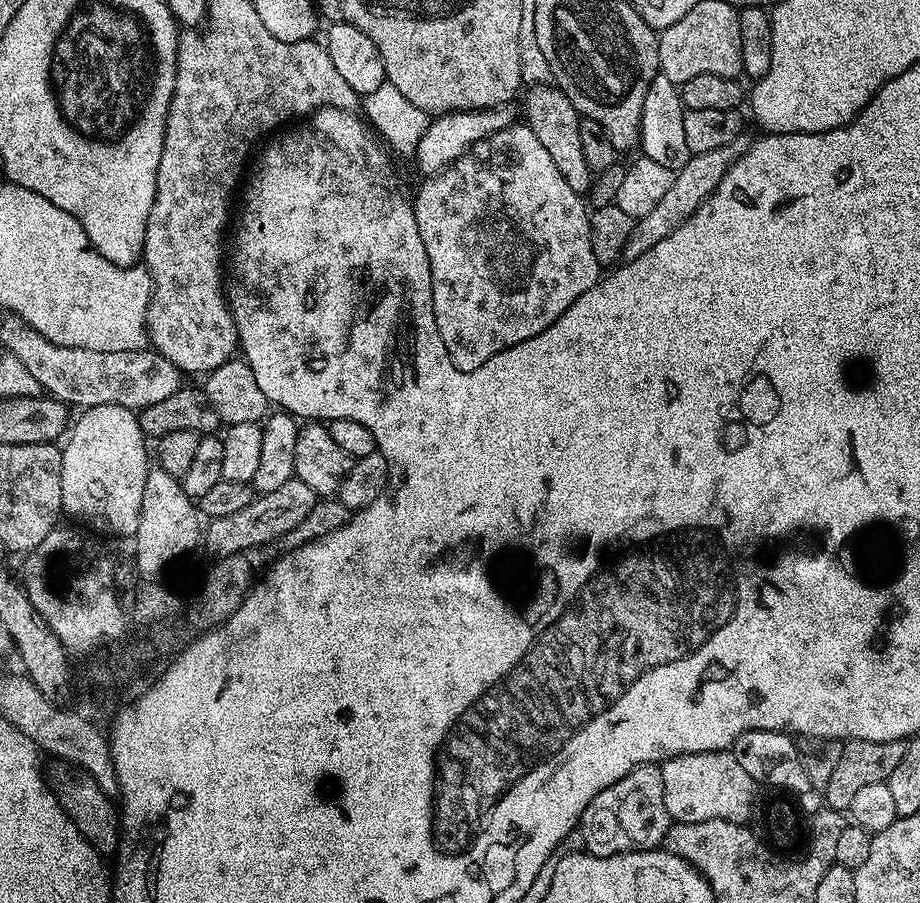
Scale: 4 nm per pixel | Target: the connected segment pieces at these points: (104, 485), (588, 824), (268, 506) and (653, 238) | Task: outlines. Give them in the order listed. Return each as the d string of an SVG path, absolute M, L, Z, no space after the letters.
M98 405L93 408L83 409L79 415L81 416L77 420L75 417L74 423L67 433L66 439L68 438L68 445L63 445L62 448L62 502L64 503L64 512L67 515L77 516L80 520L85 520L86 523L84 524L91 526L93 529L109 529L113 538L121 538L123 536L135 537L138 530L138 518L142 510L142 490L146 486L146 478L148 477L150 467L150 448L149 445L148 448L144 445L146 437L144 431L140 428L137 413L126 406Z
M640 764L630 774L626 774L614 786L602 790L586 806L580 816L578 835L584 843L583 851L592 856L617 856L620 852L645 852L647 848L660 848L664 835L670 827L670 817L666 810L666 798L662 798L662 774L654 764Z
M293 476L282 486L278 486L278 490L259 493L248 506L244 506L237 513L211 519L206 526L205 543L208 542L211 550L218 556L249 551L250 548L266 544L295 528L306 518L317 499L316 492L306 482Z
M742 134L726 146L718 146L718 150L706 150L689 155L687 162L673 175L670 190L666 190L666 194L660 199L658 206L654 206L654 210L650 210L650 214L639 217L633 223L630 238L624 247L623 259L629 261L634 258L642 258L642 254L646 254L646 250L651 250L653 246L658 246L658 242L662 242L662 238L666 238L666 234L674 234L674 230L678 230L678 226L685 224L703 206L704 201L715 192L722 182L726 170L730 170L733 162L747 152L749 143L749 137Z

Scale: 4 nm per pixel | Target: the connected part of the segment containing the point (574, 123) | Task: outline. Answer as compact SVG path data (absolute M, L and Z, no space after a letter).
M532 86L527 89L528 101L524 104L524 116L528 128L534 130L538 142L554 158L554 166L558 166L558 171L562 178L566 178L566 183L570 185L570 190L581 194L587 193L592 187L593 172L590 166L586 166L586 157L582 151L582 138L578 134L580 129L581 114L572 105L570 98L555 86Z

